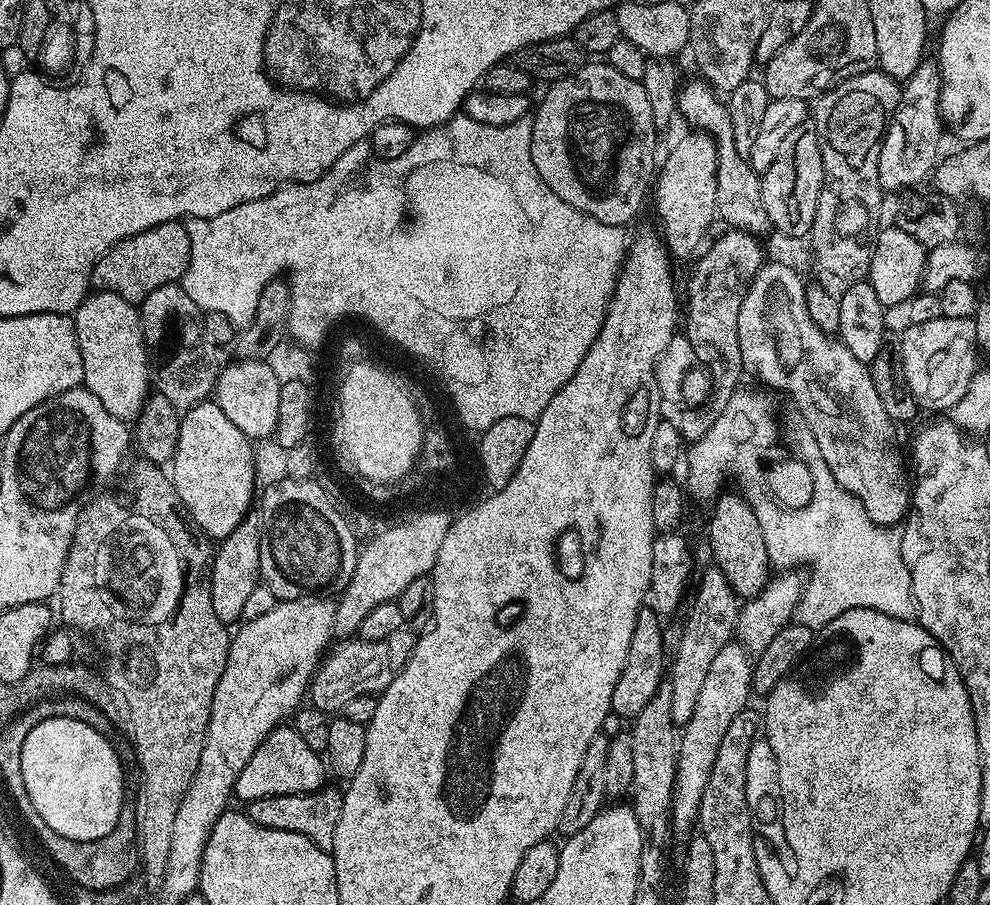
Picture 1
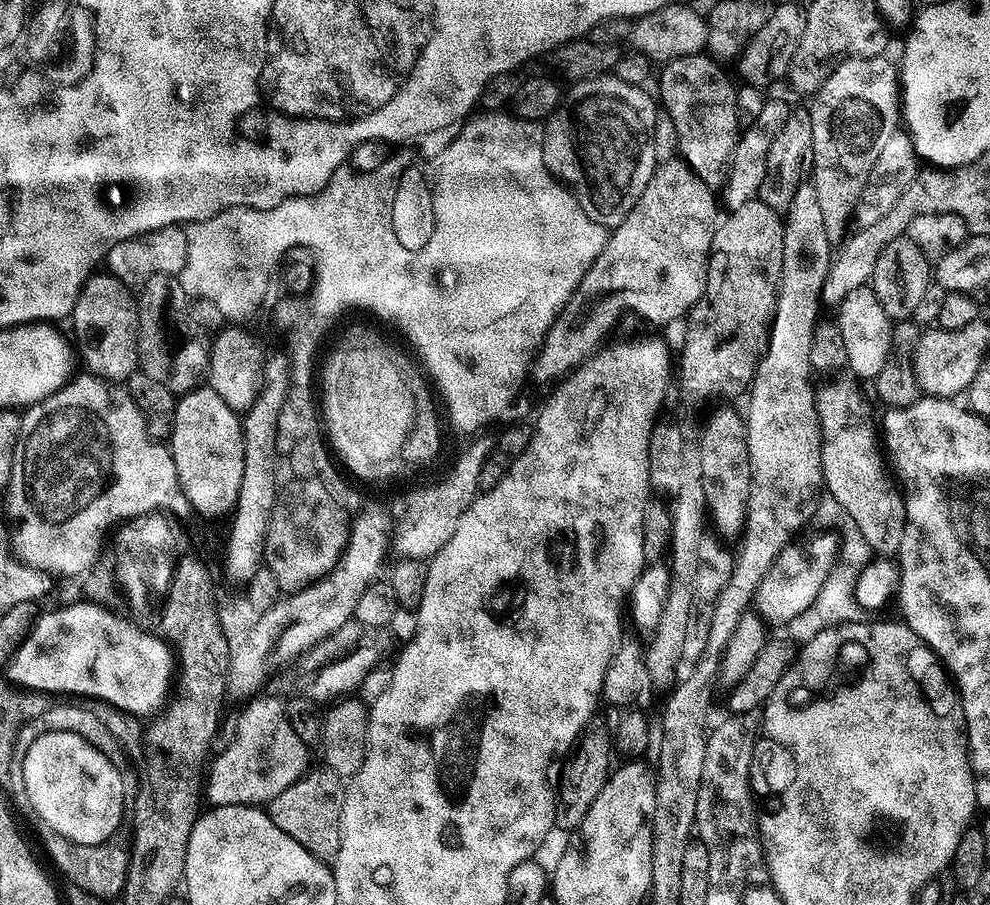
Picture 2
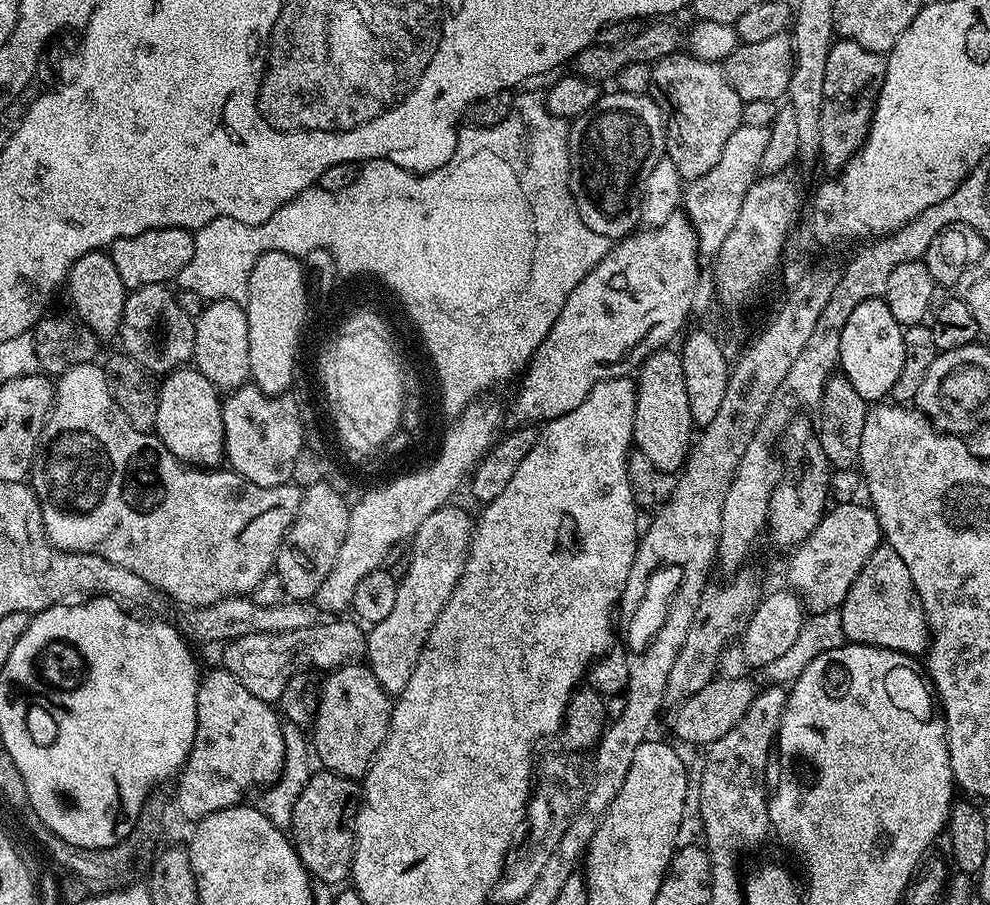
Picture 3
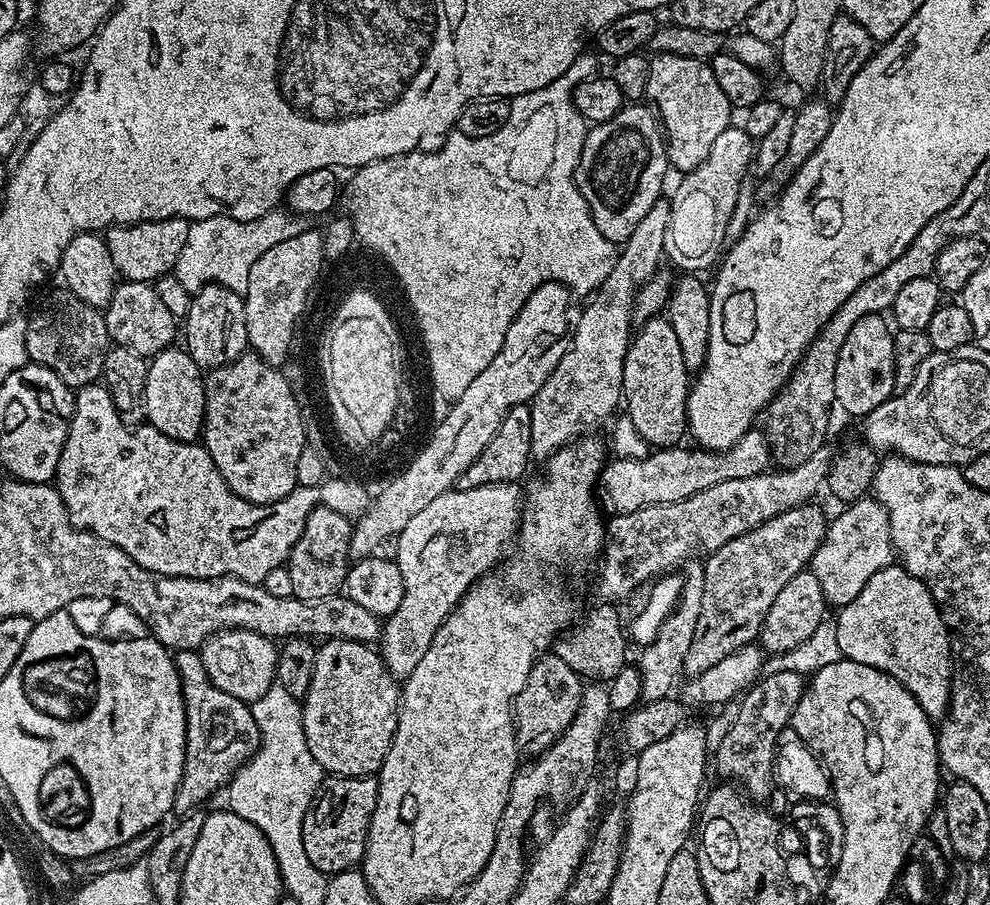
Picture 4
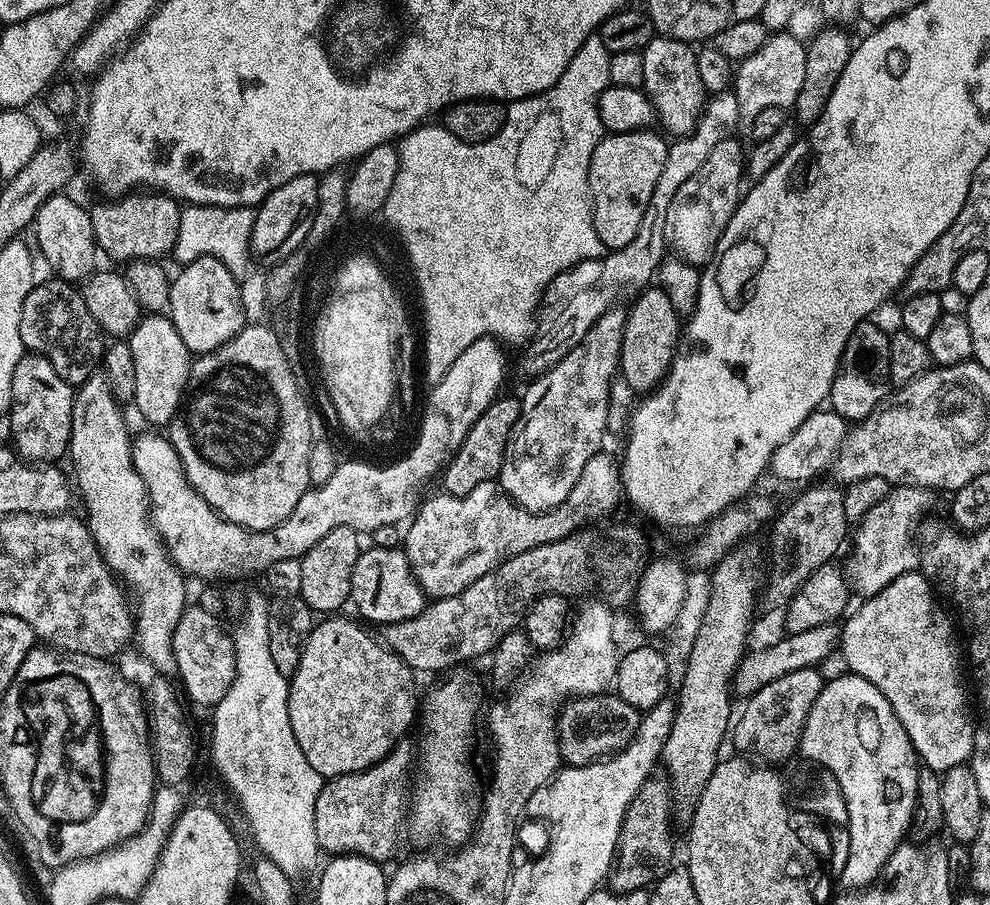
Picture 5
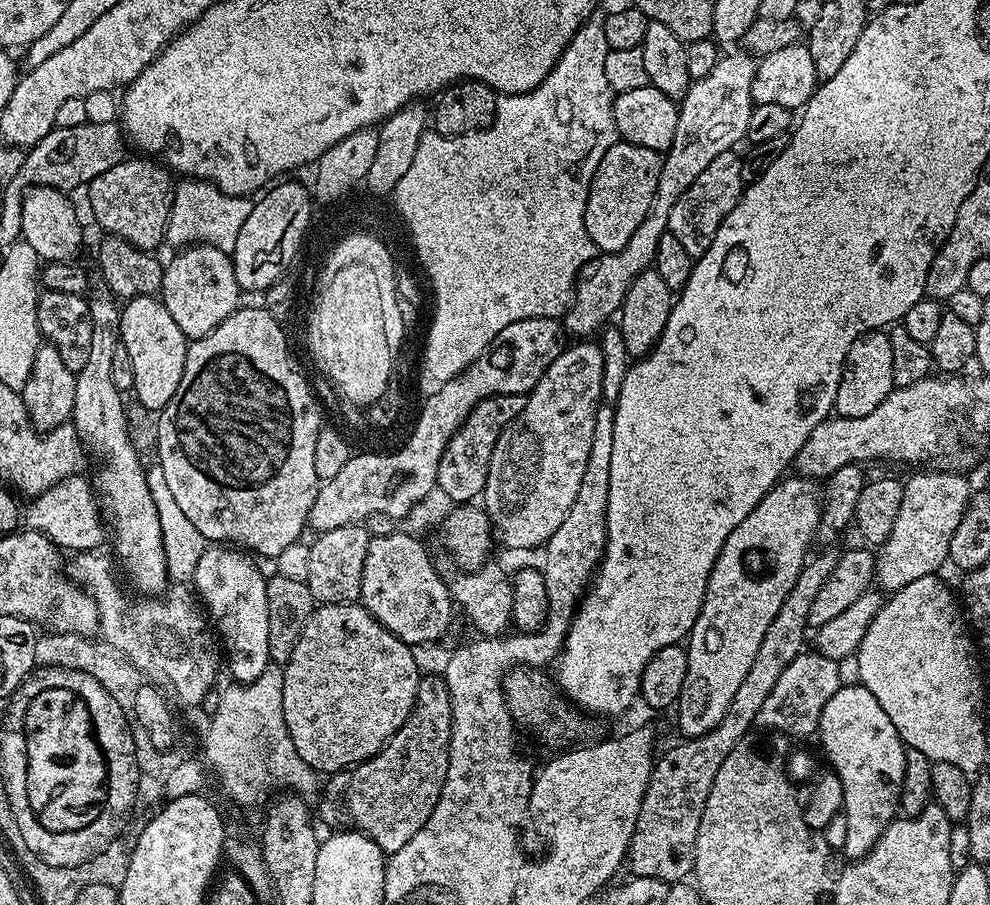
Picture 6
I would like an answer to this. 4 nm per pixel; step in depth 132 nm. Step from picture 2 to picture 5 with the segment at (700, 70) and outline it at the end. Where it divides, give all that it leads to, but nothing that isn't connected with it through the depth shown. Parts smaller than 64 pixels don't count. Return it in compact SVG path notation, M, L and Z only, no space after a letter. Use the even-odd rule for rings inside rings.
M657 34L642 51L642 67L646 73L643 91L648 93L655 119L658 124L660 120L665 133L673 132L671 135L676 138L689 136L696 129L706 105L702 78L698 76L697 49L691 43Z

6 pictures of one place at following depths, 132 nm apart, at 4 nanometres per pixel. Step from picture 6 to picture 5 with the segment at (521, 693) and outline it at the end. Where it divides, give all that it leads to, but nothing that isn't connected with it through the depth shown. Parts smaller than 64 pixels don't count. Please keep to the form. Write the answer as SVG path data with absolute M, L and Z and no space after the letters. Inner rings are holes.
M605 694L603 696L577 696L576 699L568 701L560 710L556 733L560 743L560 759L565 765L577 768L593 764L596 760L602 760L609 756L616 755L617 752L623 752L625 746L634 738L638 730L642 712L624 702L617 694Z

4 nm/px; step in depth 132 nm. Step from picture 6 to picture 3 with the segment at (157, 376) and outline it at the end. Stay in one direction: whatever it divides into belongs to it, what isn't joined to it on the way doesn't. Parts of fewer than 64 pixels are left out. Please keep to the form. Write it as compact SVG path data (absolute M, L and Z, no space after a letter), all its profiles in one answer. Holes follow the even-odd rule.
M195 366L178 368L167 373L163 380L158 388L160 397L155 435L183 464L215 469L219 465L216 463L225 459L221 393Z

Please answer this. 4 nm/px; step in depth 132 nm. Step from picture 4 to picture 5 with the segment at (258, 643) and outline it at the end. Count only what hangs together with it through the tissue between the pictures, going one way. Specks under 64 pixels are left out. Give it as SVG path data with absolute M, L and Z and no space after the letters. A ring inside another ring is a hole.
M199 606L189 607L180 615L178 626L172 635L172 649L176 659L176 672L184 679L184 688L196 704L215 706L236 677L236 651L232 637L220 625L217 617L206 613Z

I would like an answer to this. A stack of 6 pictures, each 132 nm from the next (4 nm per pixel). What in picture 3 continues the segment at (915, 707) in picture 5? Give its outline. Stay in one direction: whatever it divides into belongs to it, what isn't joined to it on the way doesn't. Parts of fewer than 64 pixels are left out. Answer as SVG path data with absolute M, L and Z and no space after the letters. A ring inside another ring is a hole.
M881 546L870 554L866 566L862 566L858 578L854 578L838 611L845 641L889 648L909 658L928 651L928 619L922 598L918 598L918 590L914 590L914 578L910 578L906 562L898 558L893 548Z

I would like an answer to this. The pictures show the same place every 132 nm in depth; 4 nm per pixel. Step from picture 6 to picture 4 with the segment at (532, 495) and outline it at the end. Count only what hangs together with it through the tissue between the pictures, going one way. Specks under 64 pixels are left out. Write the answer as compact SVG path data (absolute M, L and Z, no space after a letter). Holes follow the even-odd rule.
M661 198L650 206L650 210L646 210L646 218L642 218L642 222L634 226L634 234L630 234L630 238L619 249L614 270L610 270L606 282L602 282L587 301L588 308L581 310L577 320L575 317L568 352L562 354L558 366L554 366L550 378L546 378L546 382L530 402L532 455L537 461L547 461L553 452L587 433L584 431L591 424L604 419L607 421L617 411L616 404L618 408L624 390L624 359L634 335L633 308L636 294L657 273L656 266L660 262L660 256L662 260L665 255L664 239L670 226L671 209L671 203Z

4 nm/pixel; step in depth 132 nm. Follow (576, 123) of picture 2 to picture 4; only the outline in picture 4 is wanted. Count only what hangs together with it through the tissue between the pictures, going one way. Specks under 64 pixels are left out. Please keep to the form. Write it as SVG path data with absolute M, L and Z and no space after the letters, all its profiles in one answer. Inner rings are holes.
M632 102L621 107L609 120L592 124L585 131L576 185L586 198L594 226L612 244L623 245L634 234L634 226L646 218L646 210L661 199L664 175L670 172L668 150L661 125L651 107Z

